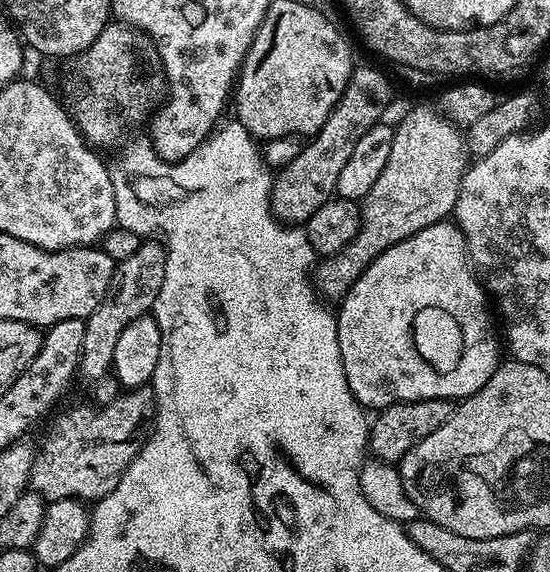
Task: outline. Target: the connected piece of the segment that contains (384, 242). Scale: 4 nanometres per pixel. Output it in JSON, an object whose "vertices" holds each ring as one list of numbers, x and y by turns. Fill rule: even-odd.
{"vertices":[[439,109,412,110,400,123,395,123,394,144,390,144,390,160,386,160,386,168,382,168,382,176,378,176,374,188,370,188,370,192,362,199,360,230,342,252,325,257,315,267,314,285,317,291,325,299,343,299,344,293,354,285,358,276,362,276,365,268,379,254,384,254,386,248,414,236,414,232,422,232,422,228,430,228,430,224,445,221,455,211,464,171,469,165,470,155,465,131,444,117]]}

